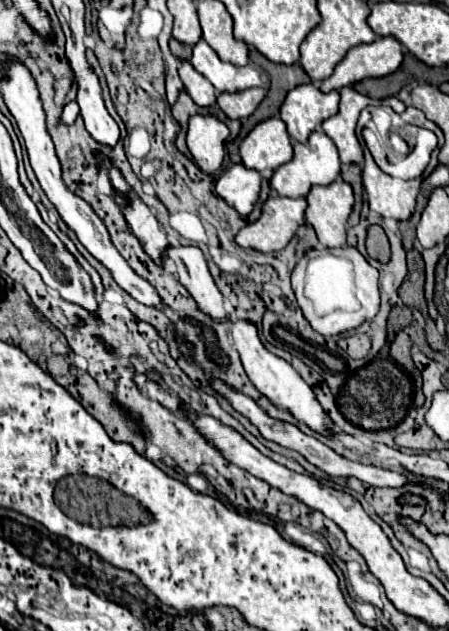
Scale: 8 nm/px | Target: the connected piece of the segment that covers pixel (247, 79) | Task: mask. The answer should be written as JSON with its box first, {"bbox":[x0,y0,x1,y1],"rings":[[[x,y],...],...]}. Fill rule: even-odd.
{"bbox":[191,39,265,91],"rings":[[[201,39],[193,47],[191,65],[207,77],[217,91],[241,91],[247,87],[265,87],[263,79],[251,67],[237,67],[233,63],[225,63],[217,57],[217,53]]]}

